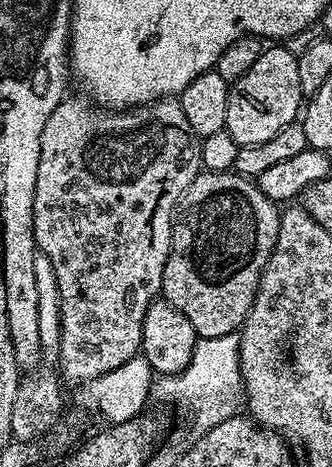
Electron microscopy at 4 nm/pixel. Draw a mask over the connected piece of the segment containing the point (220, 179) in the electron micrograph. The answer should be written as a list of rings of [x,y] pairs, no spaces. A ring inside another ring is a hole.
[[[200,171],[182,198],[173,225],[173,241],[169,257],[163,270],[160,295],[191,326],[195,326],[198,337],[219,338],[237,332],[245,323],[247,314],[255,302],[257,287],[263,270],[275,250],[279,238],[279,222],[282,209],[263,190],[259,190],[252,179],[238,176],[236,172]]]

